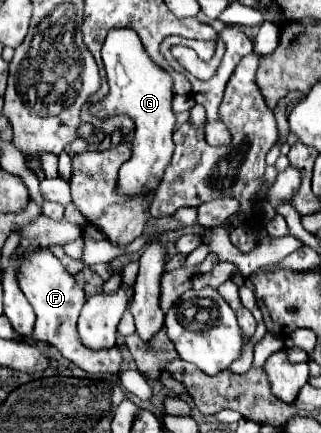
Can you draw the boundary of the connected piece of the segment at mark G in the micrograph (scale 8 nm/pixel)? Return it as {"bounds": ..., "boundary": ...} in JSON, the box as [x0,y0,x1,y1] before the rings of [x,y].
{"bounds":[90,27,176,197],"boundary":[[[130,27],[108,31],[102,45],[102,61],[110,89],[104,99],[90,107],[90,113],[96,119],[108,119],[112,115],[124,113],[136,125],[132,139],[132,159],[126,161],[120,169],[118,191],[124,197],[138,195],[140,191],[156,191],[160,185],[160,175],[164,175],[174,151],[172,133],[176,127],[176,115],[172,111],[172,77],[158,63],[154,63],[150,55],[146,55],[138,33]]]}

